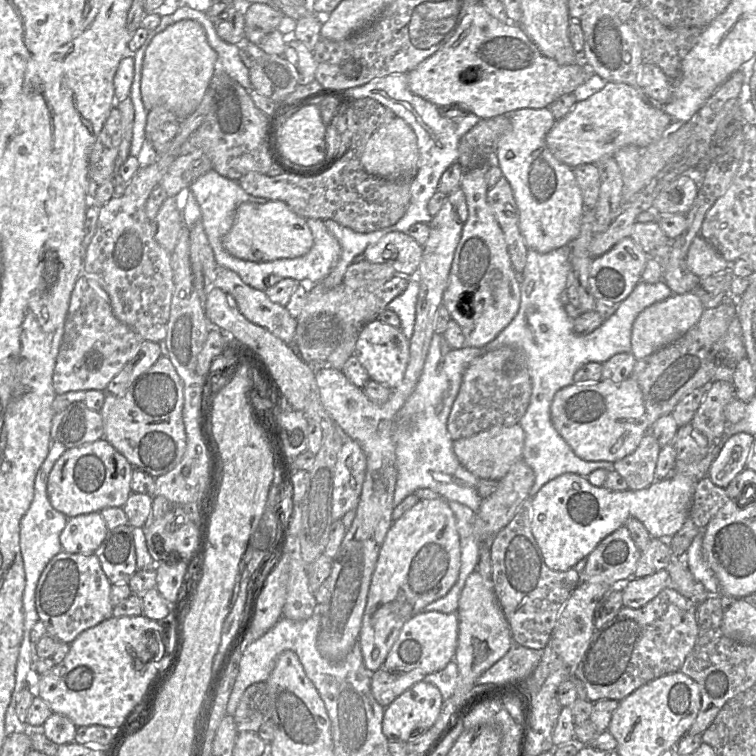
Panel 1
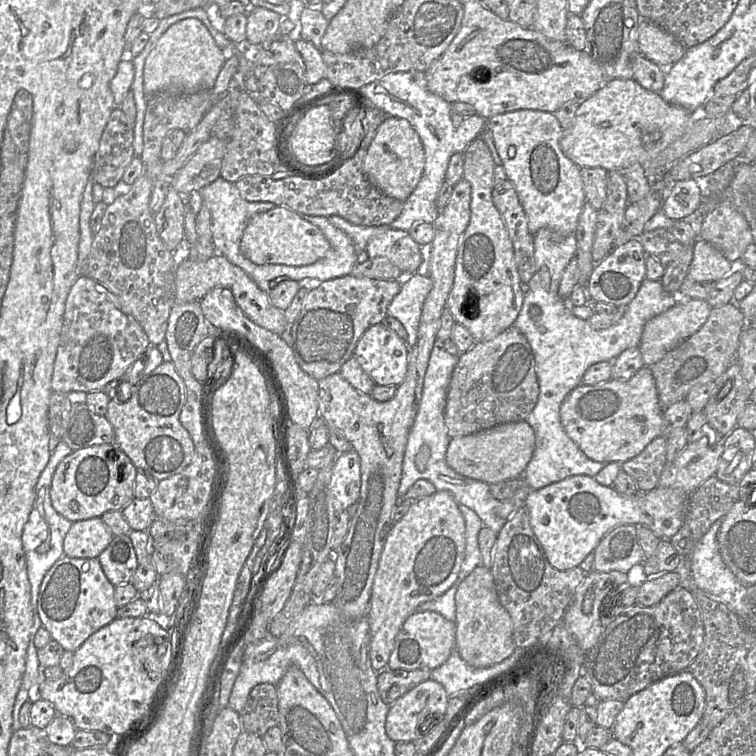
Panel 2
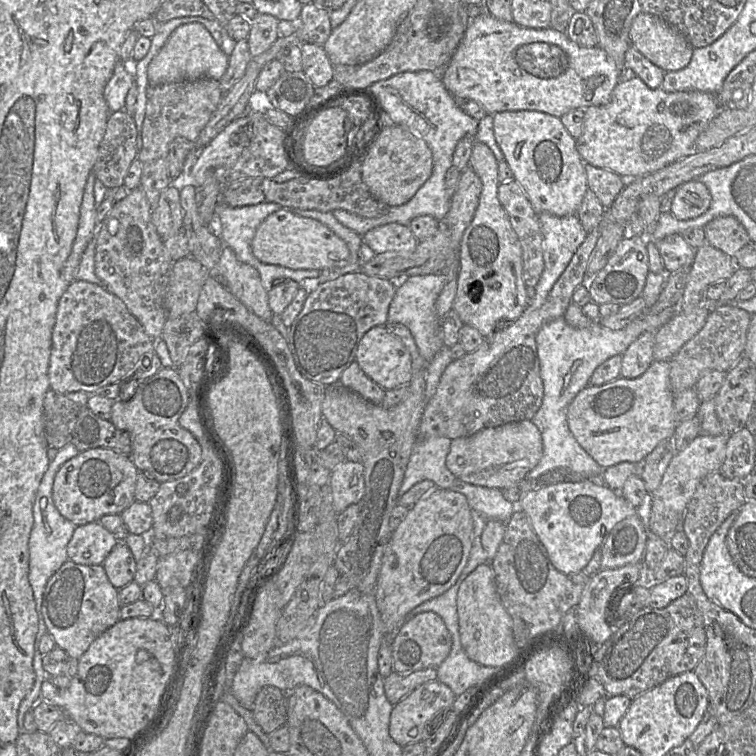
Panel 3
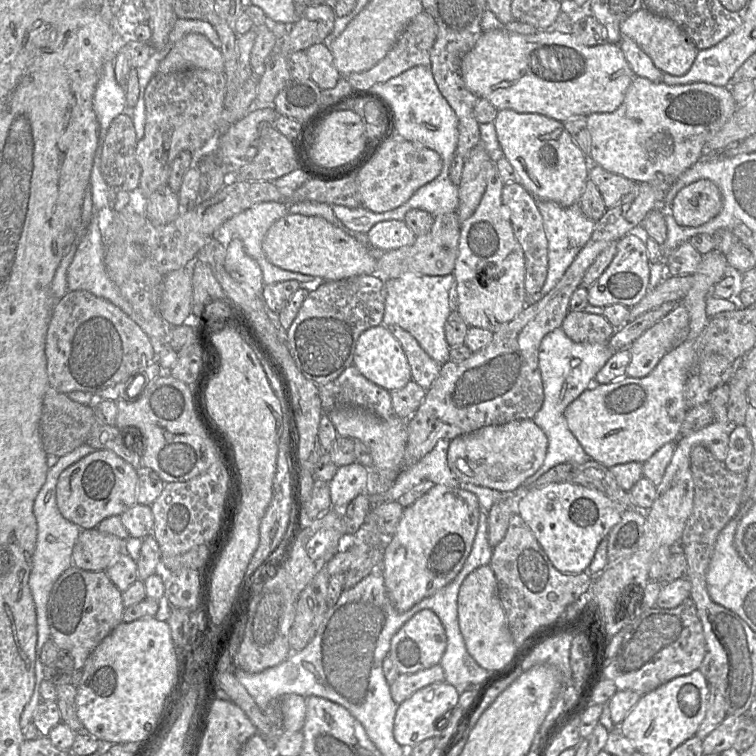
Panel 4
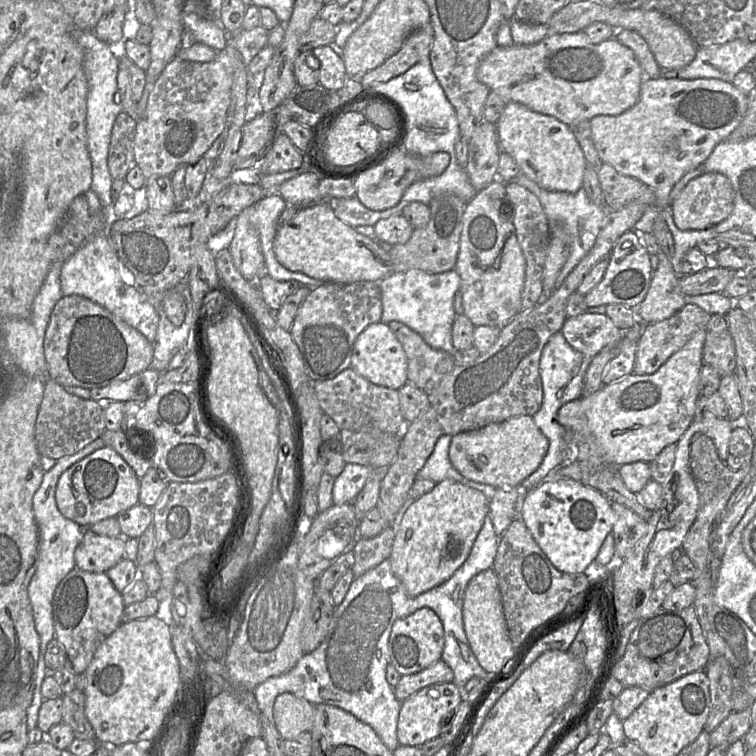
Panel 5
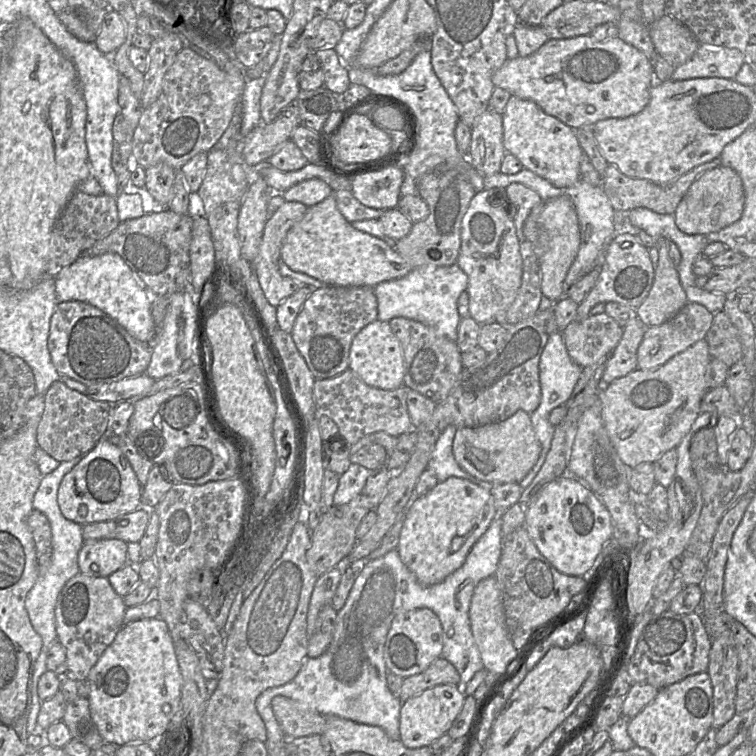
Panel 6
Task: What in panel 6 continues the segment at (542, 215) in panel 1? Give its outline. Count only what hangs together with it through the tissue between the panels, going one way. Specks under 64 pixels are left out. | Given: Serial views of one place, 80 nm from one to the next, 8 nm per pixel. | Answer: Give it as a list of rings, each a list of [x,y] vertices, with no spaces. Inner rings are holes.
[[[511,95],[502,113],[502,126],[505,152],[517,157],[524,168],[557,188],[571,187],[581,179],[580,161],[584,152],[575,131],[545,113],[535,102]]]

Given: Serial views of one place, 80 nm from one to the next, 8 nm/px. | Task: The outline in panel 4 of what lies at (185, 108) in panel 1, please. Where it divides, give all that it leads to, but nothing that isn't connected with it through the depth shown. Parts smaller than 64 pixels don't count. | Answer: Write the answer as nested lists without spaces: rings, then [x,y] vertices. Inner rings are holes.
[[[198,33],[188,34],[176,42],[161,60],[158,73],[167,74],[186,69],[224,72],[222,53],[206,36]]]

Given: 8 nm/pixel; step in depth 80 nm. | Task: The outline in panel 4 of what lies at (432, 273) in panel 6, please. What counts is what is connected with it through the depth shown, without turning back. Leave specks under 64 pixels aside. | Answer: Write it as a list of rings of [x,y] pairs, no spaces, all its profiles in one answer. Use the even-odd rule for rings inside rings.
[[[406,273],[399,278],[385,279],[386,299],[382,324],[399,325],[409,332],[421,348],[441,367],[450,360],[450,346],[445,337],[445,323],[452,311],[449,291],[455,283],[453,273],[428,276]]]

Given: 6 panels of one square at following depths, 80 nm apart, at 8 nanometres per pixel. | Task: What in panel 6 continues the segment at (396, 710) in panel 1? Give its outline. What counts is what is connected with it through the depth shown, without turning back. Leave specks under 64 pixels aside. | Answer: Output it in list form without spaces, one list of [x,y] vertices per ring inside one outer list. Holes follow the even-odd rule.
[[[441,684],[403,701],[400,710],[400,741],[410,749],[429,747],[451,728],[463,707],[464,700],[465,697],[457,685]]]

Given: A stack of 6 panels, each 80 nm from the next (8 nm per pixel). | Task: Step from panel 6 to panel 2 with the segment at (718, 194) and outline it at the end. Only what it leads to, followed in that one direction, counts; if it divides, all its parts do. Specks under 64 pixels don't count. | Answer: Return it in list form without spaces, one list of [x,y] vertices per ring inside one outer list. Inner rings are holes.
[[[695,180],[677,181],[670,186],[661,211],[671,219],[682,219],[694,215],[703,202],[701,189]]]

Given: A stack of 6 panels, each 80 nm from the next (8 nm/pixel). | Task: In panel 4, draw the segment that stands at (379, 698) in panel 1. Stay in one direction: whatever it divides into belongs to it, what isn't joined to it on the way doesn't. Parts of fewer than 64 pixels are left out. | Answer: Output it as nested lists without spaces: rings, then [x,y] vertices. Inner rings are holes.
[[[440,664],[413,674],[399,674],[390,684],[391,696],[397,704],[400,704],[417,690],[440,682],[445,682],[445,673]]]

